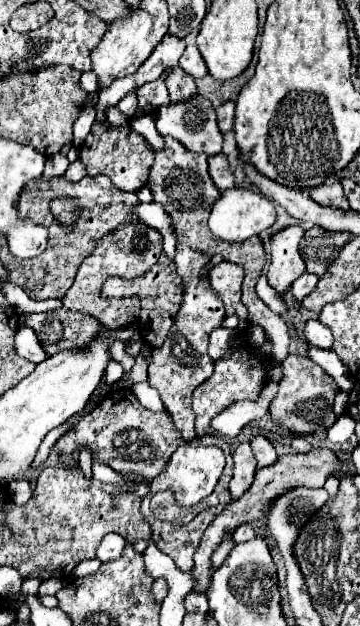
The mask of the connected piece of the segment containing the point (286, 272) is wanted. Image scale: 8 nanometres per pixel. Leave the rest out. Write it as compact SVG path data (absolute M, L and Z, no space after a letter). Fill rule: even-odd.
M286 227L272 237L272 261L268 269L268 285L282 297L288 293L292 283L306 273L306 265L298 253L298 245L302 241L302 227Z

